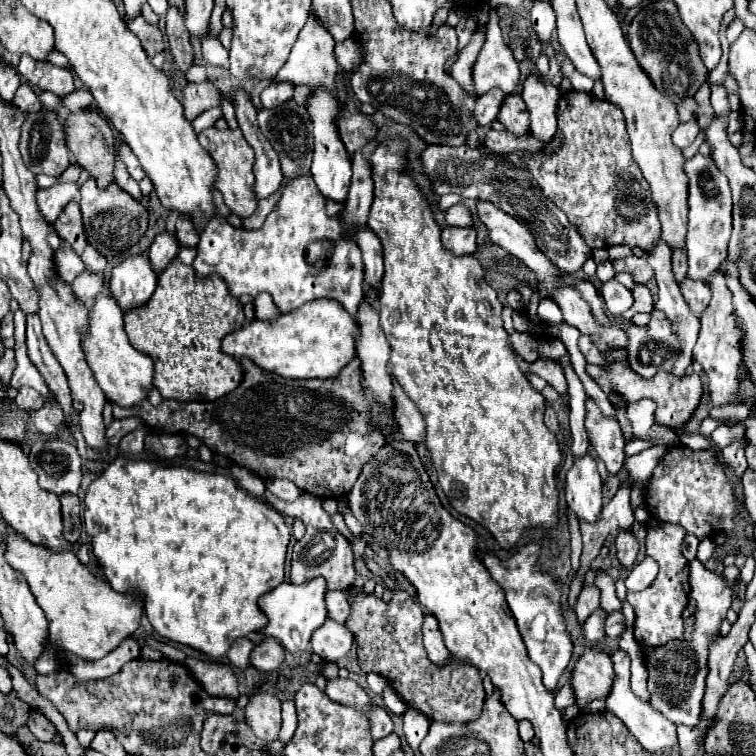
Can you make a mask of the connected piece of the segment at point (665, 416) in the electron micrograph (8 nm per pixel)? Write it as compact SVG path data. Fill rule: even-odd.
M608 363L608 365L586 365L586 373L602 387L602 391L606 395L622 395L622 401L632 403L632 401L640 401L640 399L650 399L656 403L656 411L654 411L654 419L660 425L666 427L682 427L688 417L694 413L694 409L700 403L700 395L702 395L702 381L698 375L690 375L690 377L682 377L678 379L676 375L670 375L666 371L658 371L658 375L650 377L650 379L640 379L640 375L634 375L634 371L630 371L630 367L626 367L624 363Z

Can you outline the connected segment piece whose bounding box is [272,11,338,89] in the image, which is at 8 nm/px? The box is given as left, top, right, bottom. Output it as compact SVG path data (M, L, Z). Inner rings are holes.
M310 11L306 25L302 27L298 41L286 61L286 67L280 69L280 73L272 79L272 83L284 83L284 81L292 81L296 85L308 85L308 87L316 87L316 85L324 85L328 89L334 89L334 75L338 71L338 61L334 55L334 39L330 39L326 27L322 27L322 21Z

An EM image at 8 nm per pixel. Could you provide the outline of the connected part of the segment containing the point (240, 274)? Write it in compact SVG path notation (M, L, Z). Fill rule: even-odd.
M310 175L294 179L282 193L282 199L278 201L278 207L266 217L262 229L258 231L244 231L236 229L226 219L212 219L208 227L204 229L200 243L196 247L196 259L192 263L198 277L208 277L212 273L218 273L226 285L230 295L258 295L262 291L268 291L276 303L276 307L282 313L294 311L302 307L304 303L320 297L330 297L340 301L350 315L356 315L360 301L364 299L364 263L360 255L360 247L352 239L352 235L346 235L346 227L342 227L342 217L328 217L324 199L314 187L314 179ZM316 241L332 241L322 251L314 251Z

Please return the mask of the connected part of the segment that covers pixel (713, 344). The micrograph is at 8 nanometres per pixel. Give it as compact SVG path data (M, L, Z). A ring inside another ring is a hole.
M716 269L710 273L708 285L712 289L712 301L706 307L706 313L702 313L702 329L694 347L694 361L698 361L708 377L708 389L710 389L710 401L714 407L724 405L740 405L744 395L740 391L740 381L744 377L742 367L742 337L744 327L740 327L738 317L734 313L732 295L726 287L726 275L722 275L722 269Z

